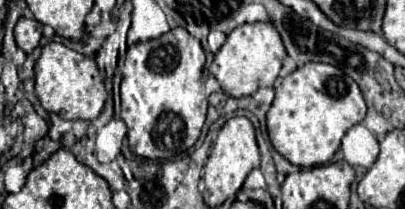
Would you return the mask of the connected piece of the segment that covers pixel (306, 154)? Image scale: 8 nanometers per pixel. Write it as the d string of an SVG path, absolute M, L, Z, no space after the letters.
M305 63L275 89L273 105L267 111L267 131L275 151L289 163L315 167L329 162L347 129L365 119L365 111L359 85L349 75L327 63Z

